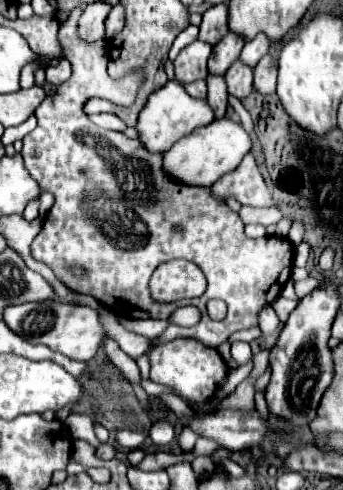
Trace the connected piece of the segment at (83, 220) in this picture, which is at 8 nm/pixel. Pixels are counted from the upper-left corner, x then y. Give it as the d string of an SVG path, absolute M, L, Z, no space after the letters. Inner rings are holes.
M72 54L72 76L58 86L56 94L46 96L42 104L36 108L38 126L24 138L26 146L26 162L24 166L38 180L40 188L54 194L56 202L48 210L42 230L38 238L32 242L32 258L50 266L56 278L70 290L80 294L90 294L98 302L106 304L112 310L128 318L162 318L166 320L174 308L178 306L198 306L202 312L202 320L192 328L182 328L170 324L166 332L158 338L160 342L170 342L174 338L198 338L210 348L218 348L232 332L244 328L258 326L258 314L266 304L272 304L292 272L292 244L282 236L266 236L266 238L248 238L244 234L244 224L240 216L228 208L222 200L218 200L212 188L206 186L188 186L164 170L162 152L150 152L140 146L138 140L130 140L124 132L100 130L86 118L82 106L92 94L84 90L80 82L80 70L106 70L108 54ZM184 258L194 262L206 276L208 288L200 298L194 300L178 300L178 302L156 302L150 300L148 282L152 272L168 260ZM68 266L82 266L90 276L74 278L68 276ZM212 298L220 298L228 304L228 314L224 320L212 320L206 312L206 302Z

